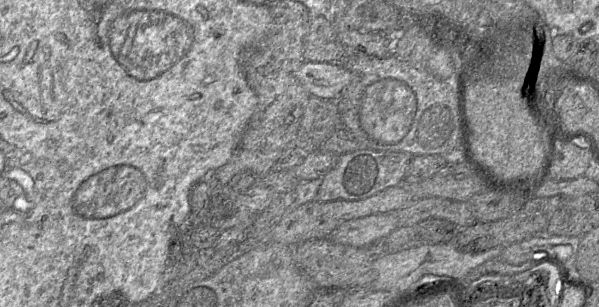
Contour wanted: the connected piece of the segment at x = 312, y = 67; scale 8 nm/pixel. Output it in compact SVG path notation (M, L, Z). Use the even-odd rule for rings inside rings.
M305 61L296 77L311 95L335 101L351 80L350 72L342 64L313 61Z

